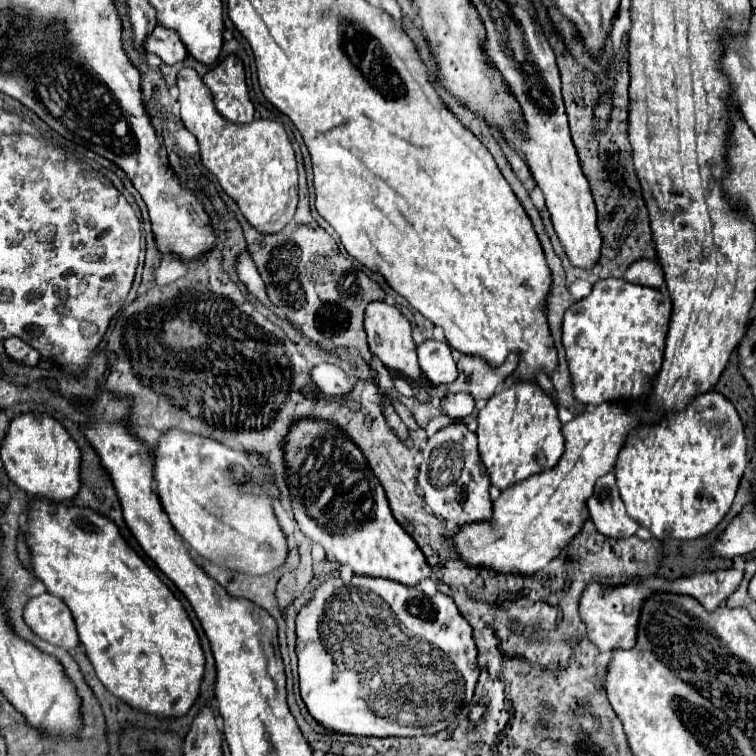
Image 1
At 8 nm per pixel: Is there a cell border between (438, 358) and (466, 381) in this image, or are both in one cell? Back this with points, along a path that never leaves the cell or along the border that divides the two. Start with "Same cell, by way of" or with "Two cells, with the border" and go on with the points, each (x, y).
Two cells, with the border (427, 382), (433, 386), (451, 385), (458, 378), (458, 369)

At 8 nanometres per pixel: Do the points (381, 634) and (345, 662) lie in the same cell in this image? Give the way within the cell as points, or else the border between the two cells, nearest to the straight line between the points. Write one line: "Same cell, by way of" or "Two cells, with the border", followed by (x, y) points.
Same cell, by way of (374, 641), (357, 659)

